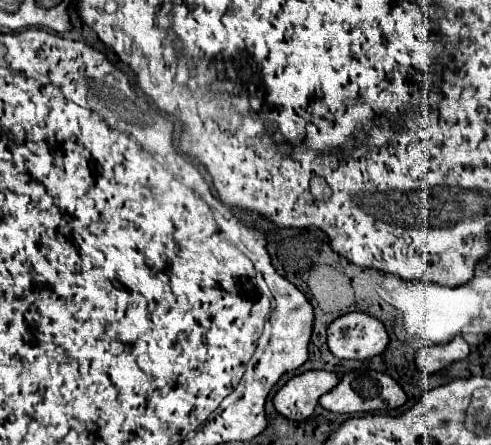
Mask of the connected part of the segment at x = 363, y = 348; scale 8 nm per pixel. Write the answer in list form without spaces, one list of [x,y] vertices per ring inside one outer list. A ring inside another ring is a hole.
[[[352,311],[328,325],[326,343],[338,359],[368,359],[386,349],[388,333],[378,319]]]

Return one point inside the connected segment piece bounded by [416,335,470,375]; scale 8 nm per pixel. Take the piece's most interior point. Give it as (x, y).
(430, 359)

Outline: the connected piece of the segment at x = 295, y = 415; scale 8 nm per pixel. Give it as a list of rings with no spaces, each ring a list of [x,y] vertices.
[[[306,371],[302,375],[294,375],[286,385],[282,385],[276,391],[272,403],[284,417],[302,421],[312,415],[320,395],[328,393],[336,383],[338,377],[334,373]]]

